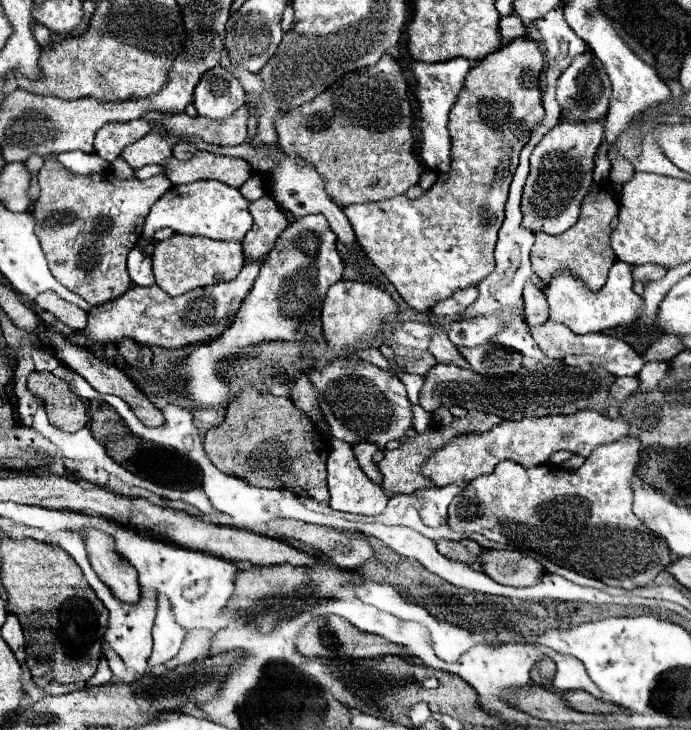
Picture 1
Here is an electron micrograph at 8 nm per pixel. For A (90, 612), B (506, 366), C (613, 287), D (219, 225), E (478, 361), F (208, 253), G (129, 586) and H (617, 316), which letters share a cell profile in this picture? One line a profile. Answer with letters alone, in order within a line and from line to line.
A
B E
C H
D
F
G

